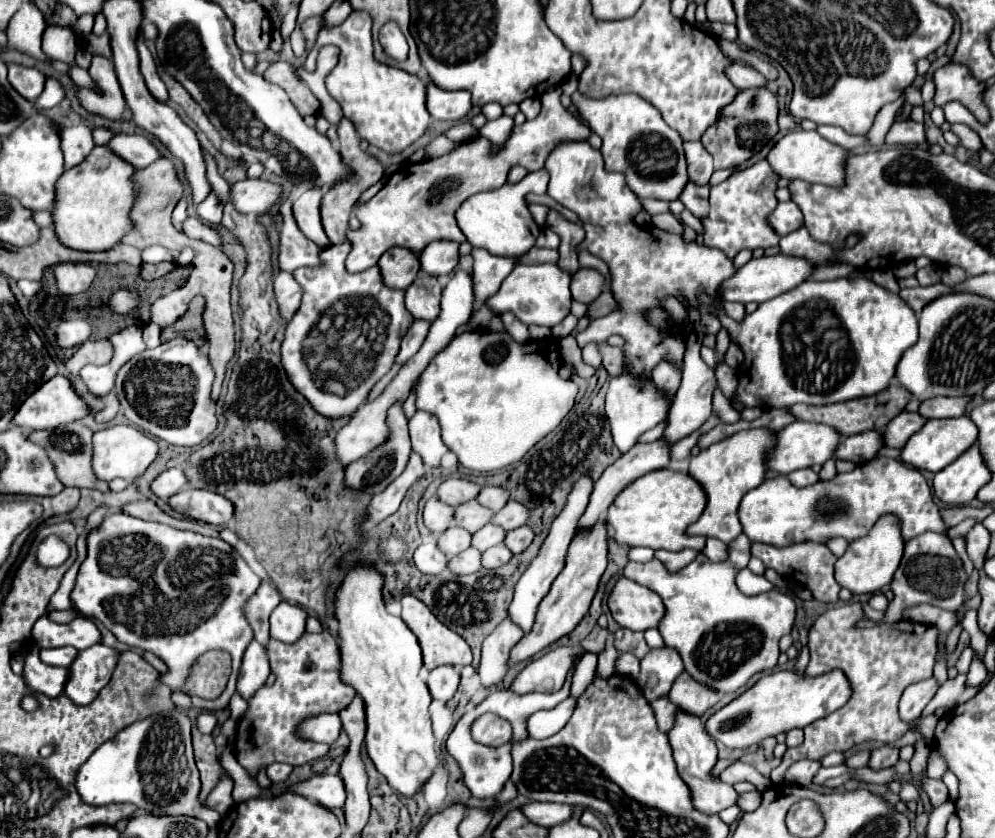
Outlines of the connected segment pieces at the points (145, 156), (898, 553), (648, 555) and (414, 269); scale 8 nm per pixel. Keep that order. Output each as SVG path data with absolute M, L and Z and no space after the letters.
M115 135L113 139L109 139L107 147L135 169L143 169L161 157L159 151L149 143L149 139L141 135Z
M895 515L879 517L879 521L873 525L873 529L865 535L849 543L843 557L835 563L835 577L841 587L847 587L851 593L875 593L891 583L897 565L903 557L903 537L901 537L901 521L897 521Z
M633 547L629 551L629 559L639 561L639 563L647 563L647 561L653 559L653 549L649 549L649 547Z
M389 249L379 259L383 283L391 289L407 289L419 273L419 257L407 249Z

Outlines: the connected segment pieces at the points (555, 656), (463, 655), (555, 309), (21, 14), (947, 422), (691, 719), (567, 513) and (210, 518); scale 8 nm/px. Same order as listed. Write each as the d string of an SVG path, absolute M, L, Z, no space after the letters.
M557 647L547 651L543 657L531 661L511 683L511 691L525 695L533 691L553 693L561 689L565 681L565 673L569 665L573 665L573 657L583 655L585 649L581 647Z
M405 595L403 597L403 611L401 611L401 619L405 621L405 625L415 633L415 637L419 639L419 645L423 649L423 665L425 669L435 669L439 665L471 665L471 649L465 643L463 637L459 637L457 633L453 633L451 629L447 629L443 623L437 621L437 617L433 617L433 613L415 597Z
M517 265L511 275L501 283L499 291L485 301L485 307L495 315L513 313L525 325L541 325L555 327L559 325L571 309L571 293L569 293L571 275L561 271L557 265Z
M23 3L21 9L9 21L5 29L7 47L17 49L25 55L31 55L39 61L50 62L52 59L41 51L41 35L45 31L45 19L33 3Z
M957 417L957 419L929 419L901 449L901 461L925 469L931 473L939 473L945 469L949 463L953 463L963 451L967 451L975 441L977 441L977 427L969 417Z
M677 709L675 713L675 723L673 727L667 731L667 737L669 737L669 743L671 743L671 749L673 749L673 759L677 763L677 769L679 769L679 775L683 777L683 781L691 787L691 793L693 793L693 805L703 811L703 813L719 813L731 805L737 803L739 799L739 793L723 783L721 779L715 779L711 777L711 769L717 761L717 745L715 741L705 733L703 729L703 721L699 717L695 717L693 713L687 713L683 709Z
M583 473L579 481L575 481L569 497L567 497L567 503L565 507L561 509L561 513L555 517L553 525L551 525L551 531L547 535L547 539L543 541L537 557L531 561L531 565L525 569L525 573L521 575L521 579L517 581L515 585L515 595L513 595L513 601L509 605L509 615L511 619L523 629L523 631L529 631L533 627L533 613L541 601L541 597L545 597L545 593L549 591L549 585L551 581L561 573L563 565L565 565L565 557L567 557L567 549L569 549L569 543L573 539L573 533L575 533L575 525L577 525L577 517L581 517L581 513L585 511L585 505L589 501L589 495L593 493L593 477L589 473Z
M185 489L167 499L167 503L181 515L205 521L211 525L223 525L233 515L233 505L217 493L205 489Z

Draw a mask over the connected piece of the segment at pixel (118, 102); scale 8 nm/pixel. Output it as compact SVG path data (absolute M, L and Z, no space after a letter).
M93 57L89 75L95 83L93 89L75 87L81 107L93 115L101 115L111 121L125 121L125 97L115 77L113 63L105 57Z

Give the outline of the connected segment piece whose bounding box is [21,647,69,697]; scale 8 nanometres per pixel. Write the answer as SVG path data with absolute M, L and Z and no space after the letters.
M37 647L31 649L23 649L23 677L25 683L31 691L43 693L47 697L57 697L67 681L69 671L63 667L51 667L41 663L41 659L37 657Z

